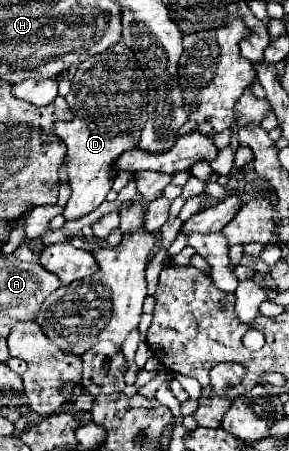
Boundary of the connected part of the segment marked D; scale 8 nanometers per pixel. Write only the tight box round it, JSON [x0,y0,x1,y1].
[55,42,147,220]

